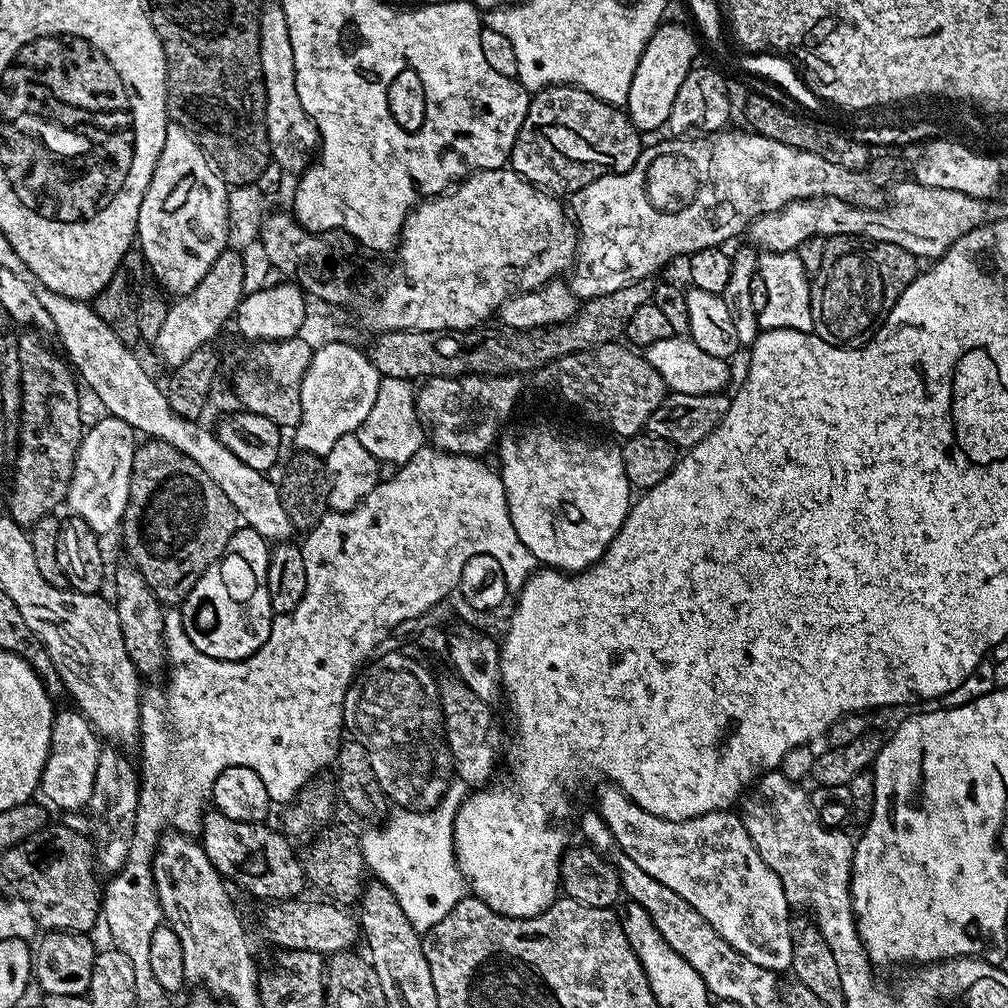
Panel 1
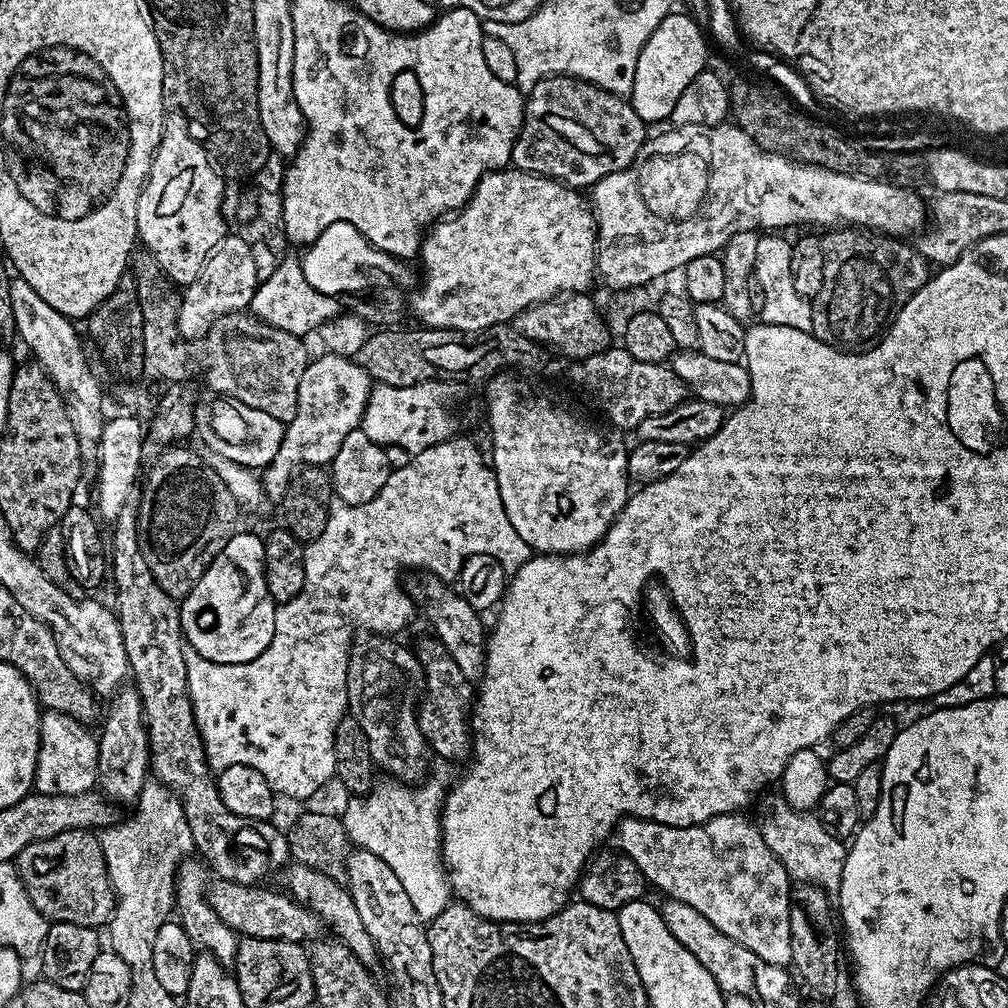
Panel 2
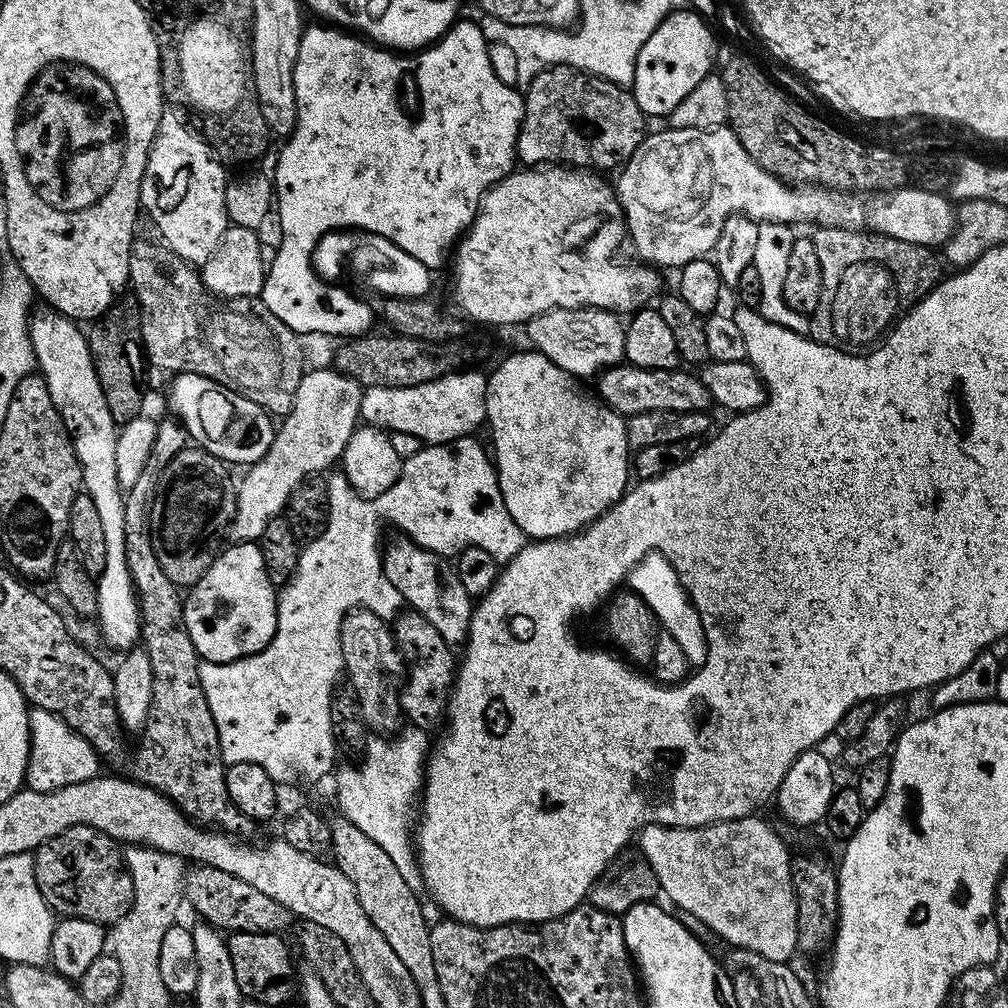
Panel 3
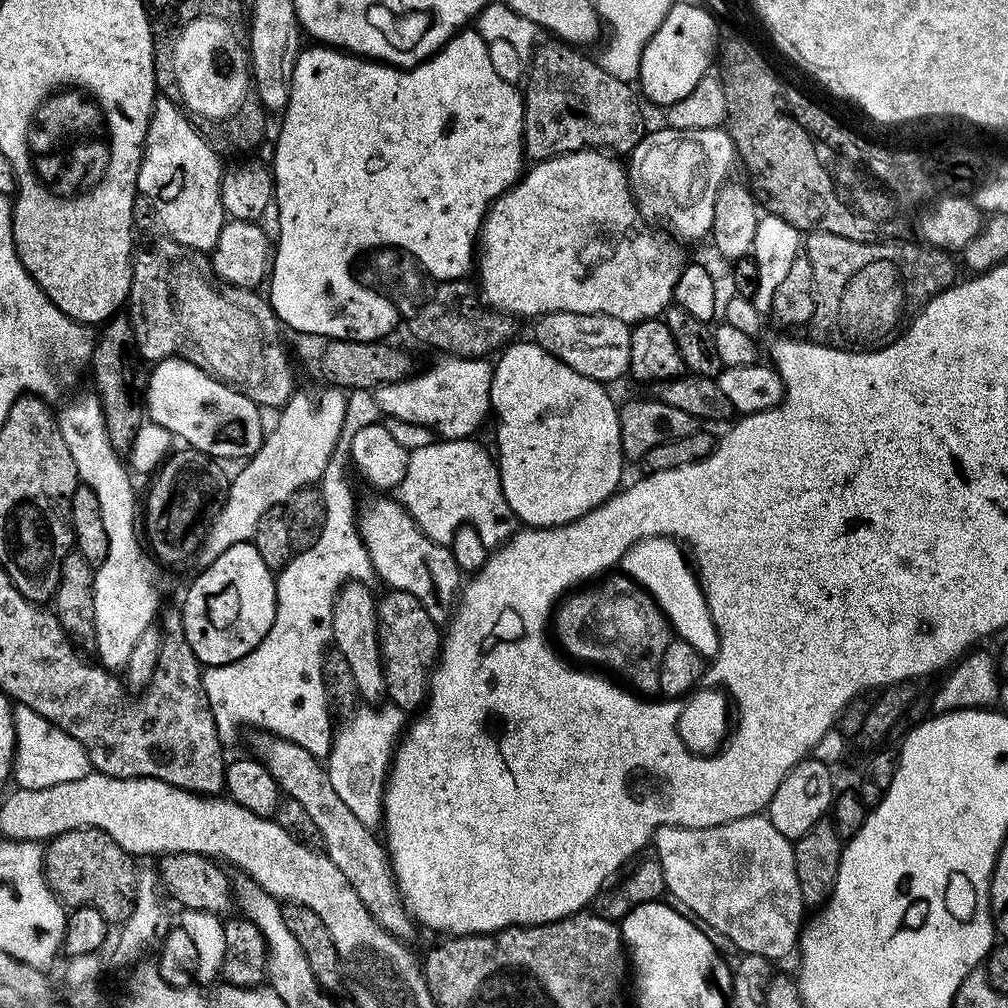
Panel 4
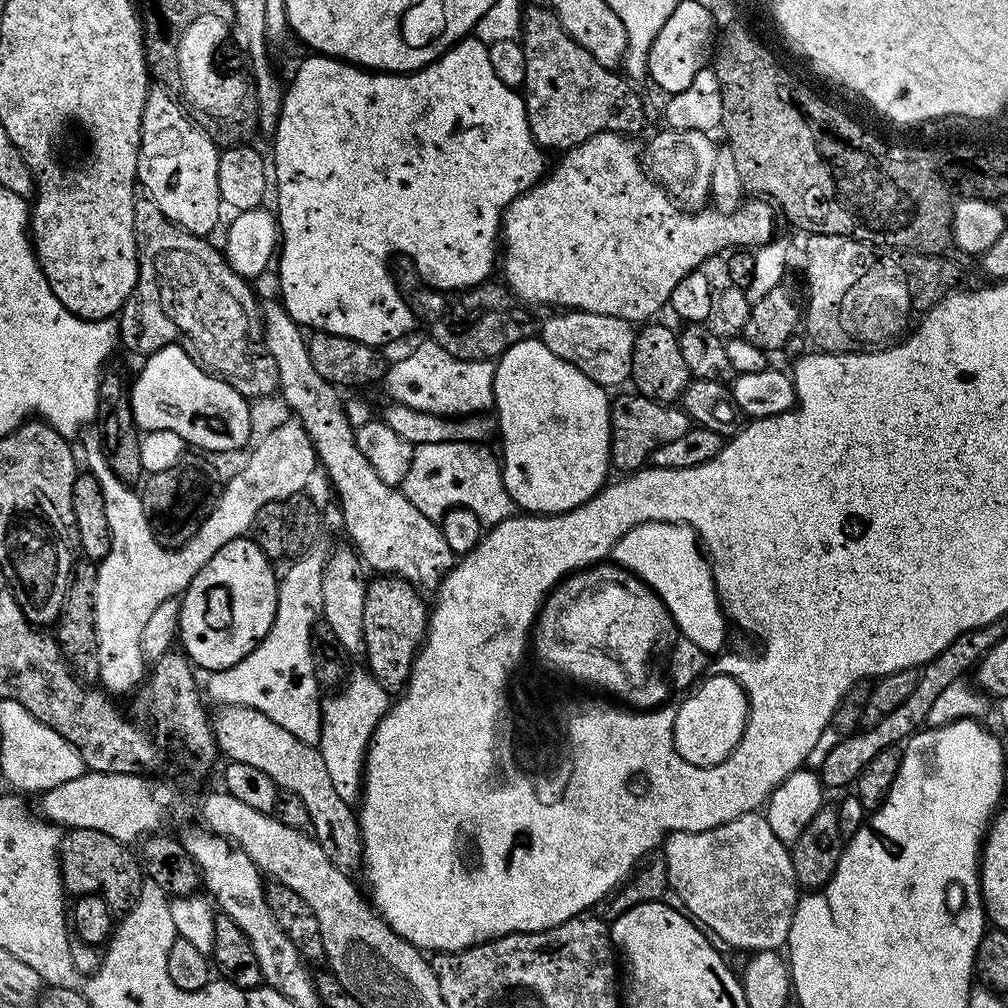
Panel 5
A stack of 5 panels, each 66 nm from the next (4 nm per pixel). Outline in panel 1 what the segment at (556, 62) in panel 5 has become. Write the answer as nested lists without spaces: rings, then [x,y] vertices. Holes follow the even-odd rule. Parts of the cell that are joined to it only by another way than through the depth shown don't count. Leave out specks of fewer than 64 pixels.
[[[555,84],[535,93],[529,99],[528,113],[512,147],[510,167],[513,172],[526,178],[538,188],[553,194],[561,194],[560,192],[571,194],[612,172],[630,170],[640,156],[642,147],[640,139],[642,139],[640,129],[633,124],[631,116],[623,107],[594,98],[594,94],[581,88],[571,88],[568,84]]]

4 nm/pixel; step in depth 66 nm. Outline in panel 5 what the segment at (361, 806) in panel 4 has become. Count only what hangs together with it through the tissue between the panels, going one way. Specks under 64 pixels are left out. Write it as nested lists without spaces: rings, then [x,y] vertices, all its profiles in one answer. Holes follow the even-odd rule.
[[[353,667],[349,671],[342,686],[335,689],[333,696],[325,695],[320,705],[320,743],[322,762],[326,762],[326,770],[330,774],[330,782],[334,782],[334,790],[349,802],[359,801],[362,795],[362,781],[366,767],[368,746],[372,742],[372,735],[378,722],[387,714],[390,707],[390,694],[363,667]]]

